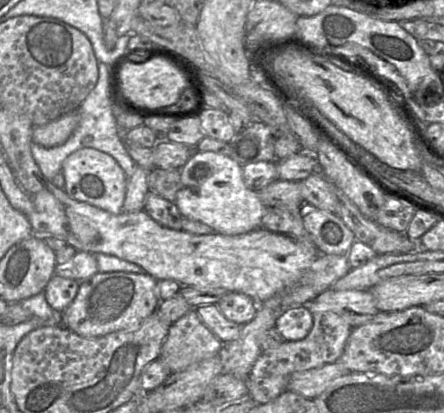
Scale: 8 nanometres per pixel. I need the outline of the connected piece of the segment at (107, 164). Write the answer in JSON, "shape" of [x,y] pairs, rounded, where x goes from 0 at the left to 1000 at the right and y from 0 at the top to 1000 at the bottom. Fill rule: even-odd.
{"shape":[[[185,358],[158,373],[140,397],[142,458],[155,477],[252,518],[277,513],[286,429],[266,392],[245,373],[212,358]]]}

